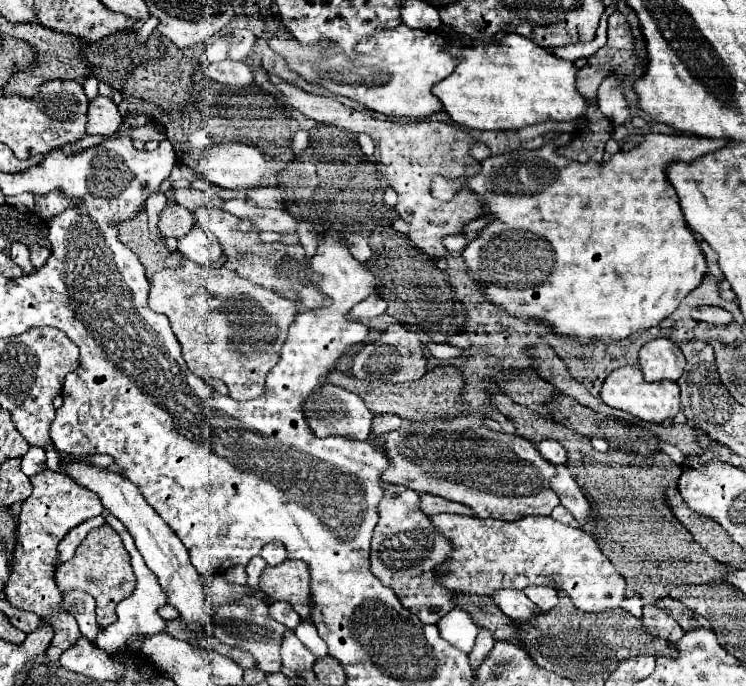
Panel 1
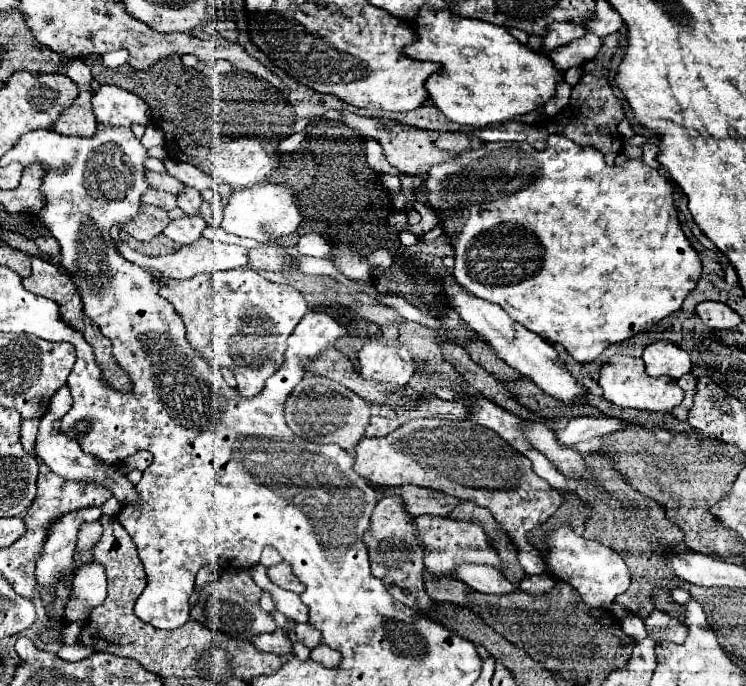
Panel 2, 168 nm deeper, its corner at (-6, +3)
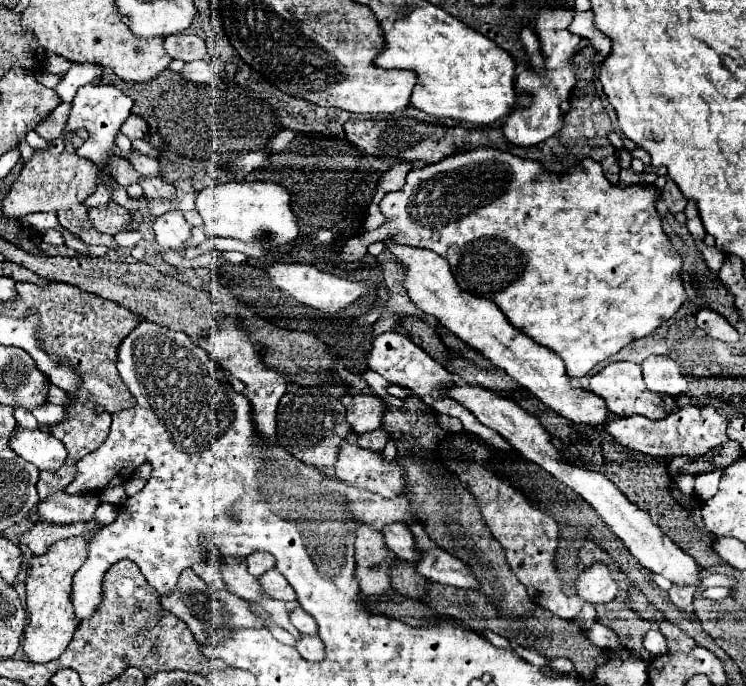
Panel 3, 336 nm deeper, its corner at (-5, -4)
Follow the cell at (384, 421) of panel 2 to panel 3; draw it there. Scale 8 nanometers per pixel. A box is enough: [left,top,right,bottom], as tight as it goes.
[358,429,388,451]

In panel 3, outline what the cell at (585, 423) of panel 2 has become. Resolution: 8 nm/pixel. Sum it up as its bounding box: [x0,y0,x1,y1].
[606,405,728,459]

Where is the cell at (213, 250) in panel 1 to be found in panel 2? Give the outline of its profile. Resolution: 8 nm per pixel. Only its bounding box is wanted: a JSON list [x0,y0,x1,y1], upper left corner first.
[163,216,207,246]

